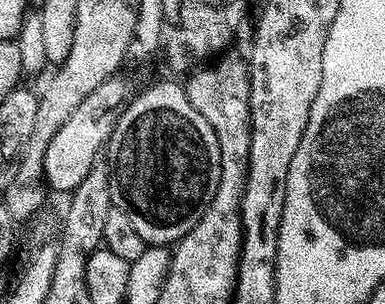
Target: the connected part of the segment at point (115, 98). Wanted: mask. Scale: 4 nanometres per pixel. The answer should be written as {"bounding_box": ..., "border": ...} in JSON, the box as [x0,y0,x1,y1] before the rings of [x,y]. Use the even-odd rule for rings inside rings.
{"bounding_box":[44,77,126,193],"border":[[[113,77],[102,81],[74,113],[70,113],[70,118],[50,137],[50,143],[46,145],[44,154],[44,182],[49,188],[56,191],[71,193],[90,173],[90,165],[98,150],[105,148],[110,134],[110,119],[107,115],[119,112],[125,106],[126,96],[124,97],[124,83],[120,77]]]}

